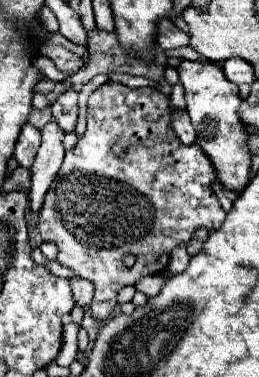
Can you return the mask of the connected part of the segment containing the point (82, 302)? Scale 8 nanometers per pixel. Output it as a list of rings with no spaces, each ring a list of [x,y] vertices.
[[[75,276],[75,278],[69,278],[69,286],[71,286],[71,292],[73,292],[75,304],[81,306],[81,308],[87,308],[87,304],[93,298],[93,284],[89,280]]]

